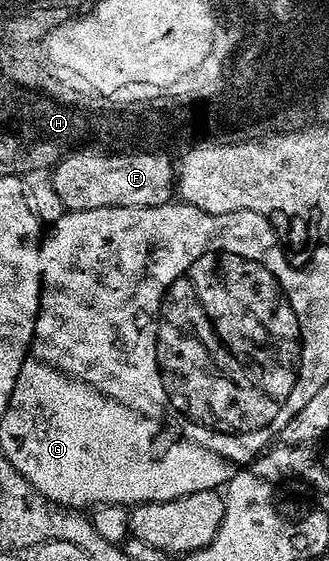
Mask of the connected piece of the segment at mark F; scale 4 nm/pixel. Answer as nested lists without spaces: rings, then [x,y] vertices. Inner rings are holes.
[[[154,151],[150,156],[98,159],[93,156],[77,156],[72,160],[58,161],[51,169],[53,185],[70,212],[95,210],[107,206],[159,206],[168,204],[175,196],[175,164]]]

